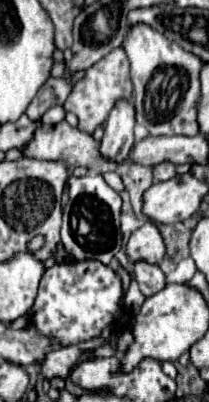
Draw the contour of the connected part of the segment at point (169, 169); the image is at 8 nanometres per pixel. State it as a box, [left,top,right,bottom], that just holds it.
[154,162,176,182]

